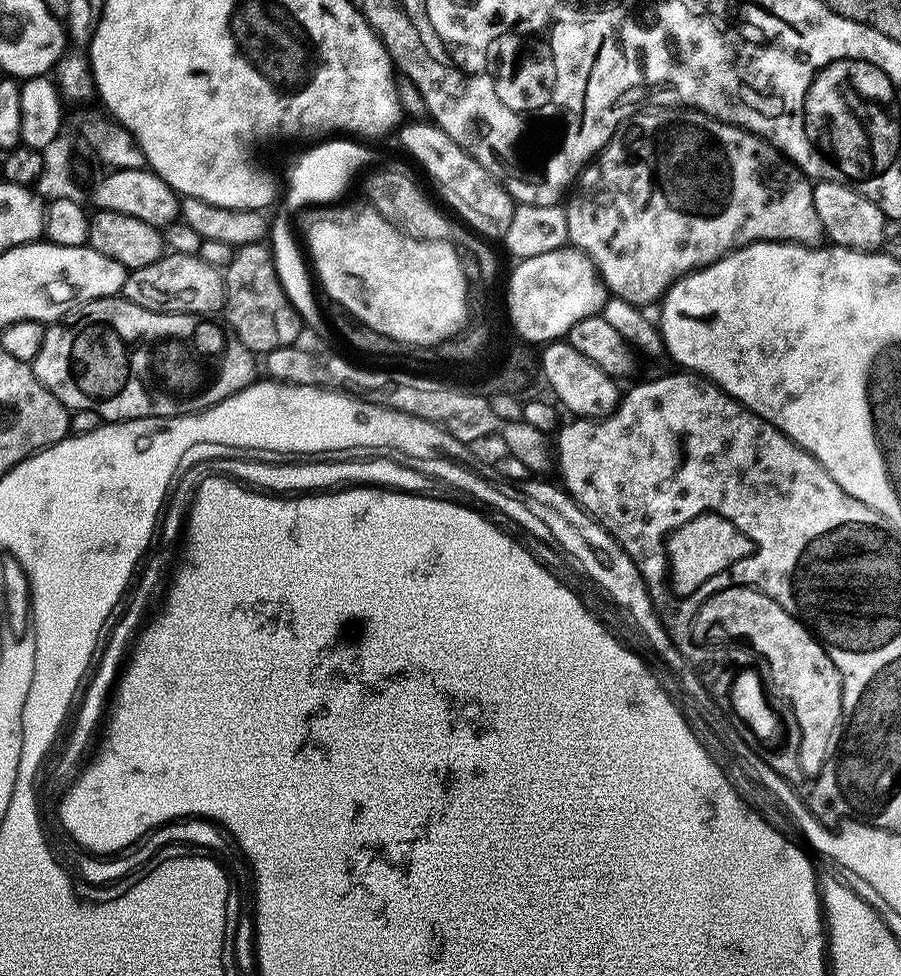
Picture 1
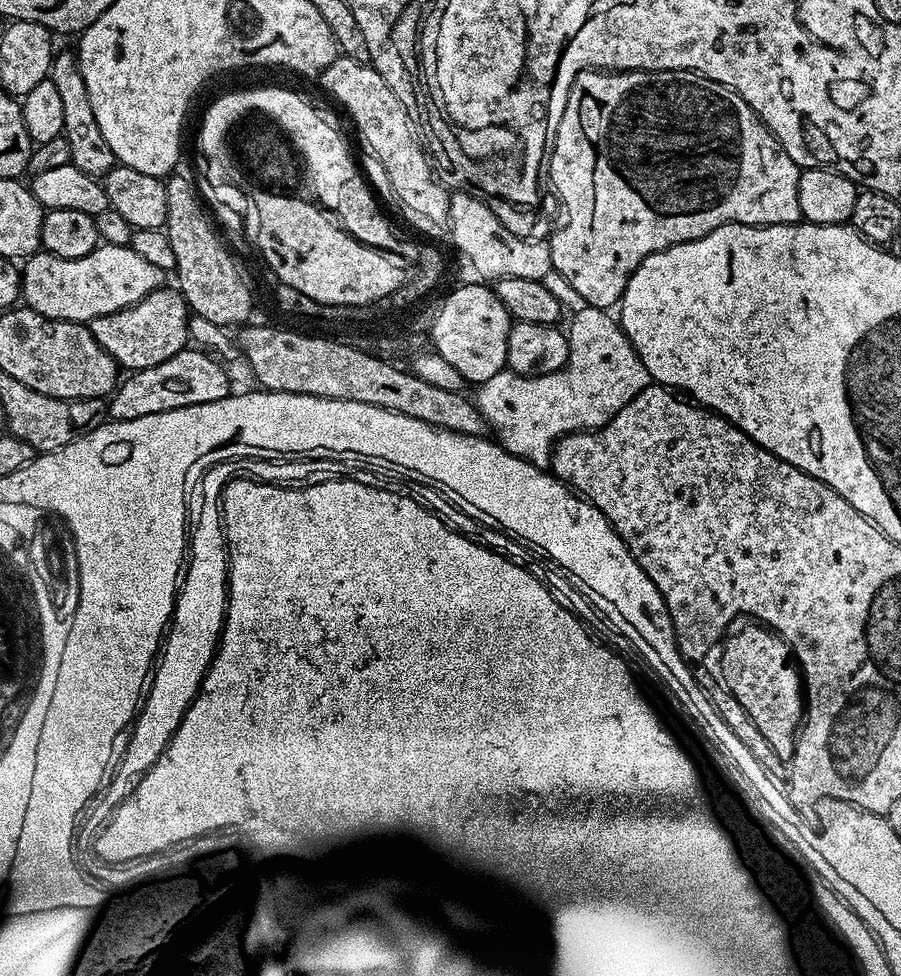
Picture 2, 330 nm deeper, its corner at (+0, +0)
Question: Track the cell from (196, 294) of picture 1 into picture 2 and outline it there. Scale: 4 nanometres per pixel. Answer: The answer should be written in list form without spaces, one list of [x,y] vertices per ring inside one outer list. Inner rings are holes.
[[[168,287],[155,288],[146,294],[146,298],[131,304],[129,308],[119,308],[117,312],[87,321],[88,329],[94,334],[98,346],[114,357],[121,369],[139,370],[158,366],[158,362],[166,362],[166,358],[174,358],[174,354],[189,347],[189,306],[175,287]]]

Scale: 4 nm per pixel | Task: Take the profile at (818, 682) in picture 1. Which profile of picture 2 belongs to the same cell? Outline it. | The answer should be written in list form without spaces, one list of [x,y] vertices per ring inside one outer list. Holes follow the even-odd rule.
[[[773,629],[769,631],[744,630],[738,638],[728,642],[728,654],[734,654],[738,664],[738,696],[746,706],[747,716],[755,728],[770,743],[774,752],[785,762],[794,754],[794,734],[802,720],[804,696],[802,680],[790,656],[787,644]],[[734,650],[734,652],[732,652]]]

